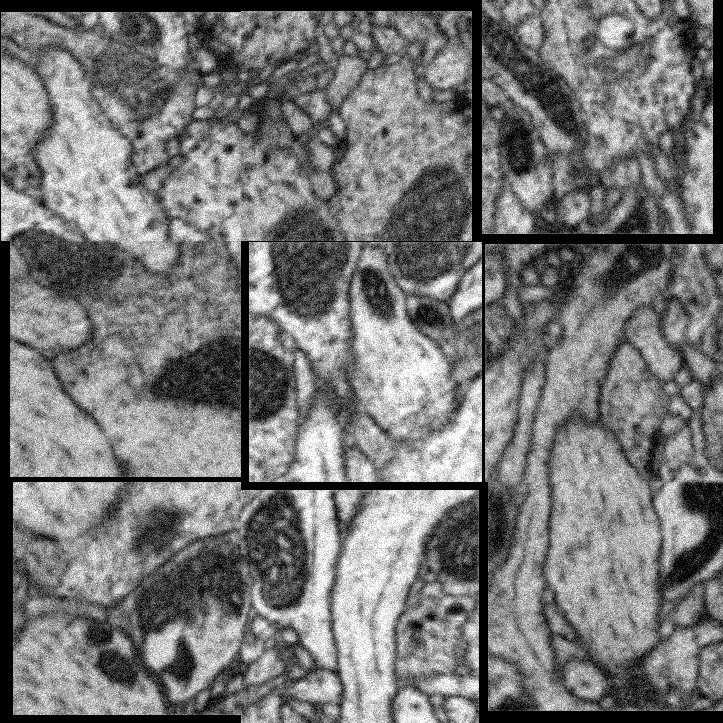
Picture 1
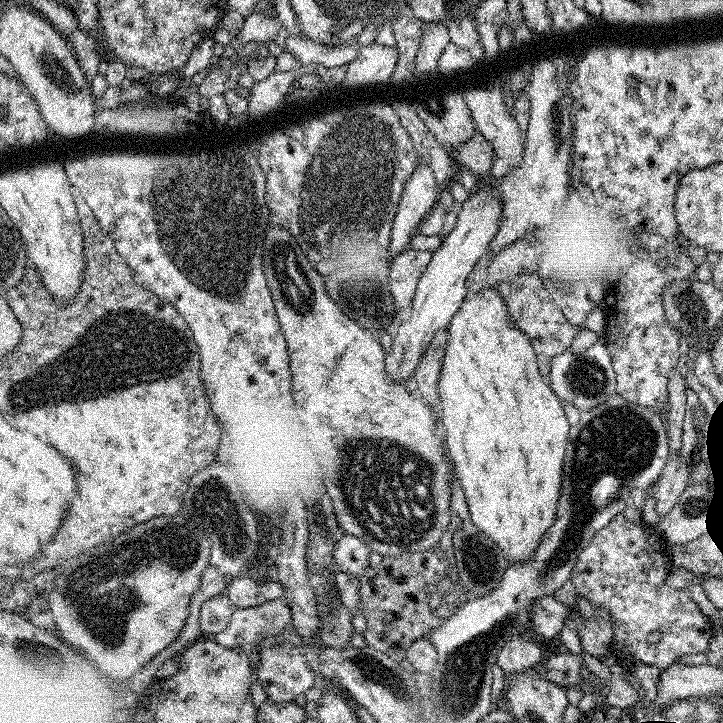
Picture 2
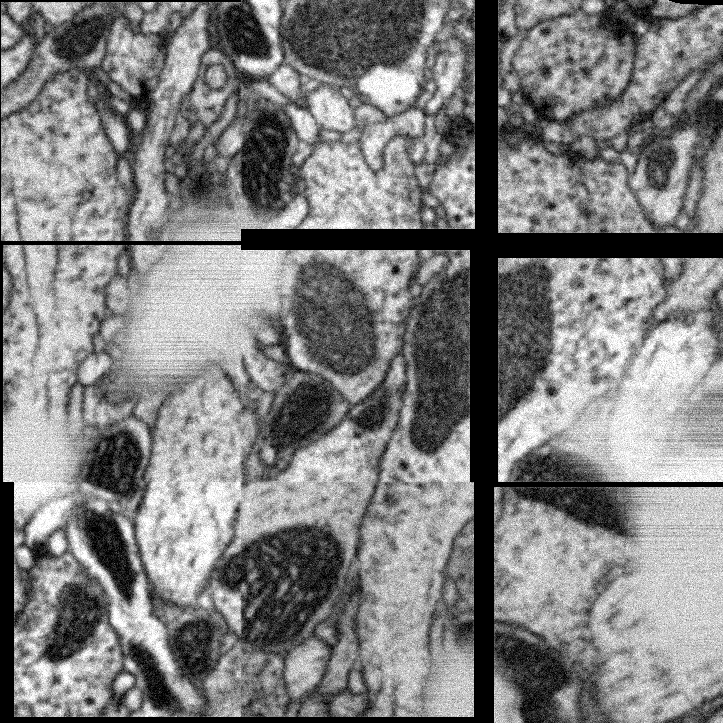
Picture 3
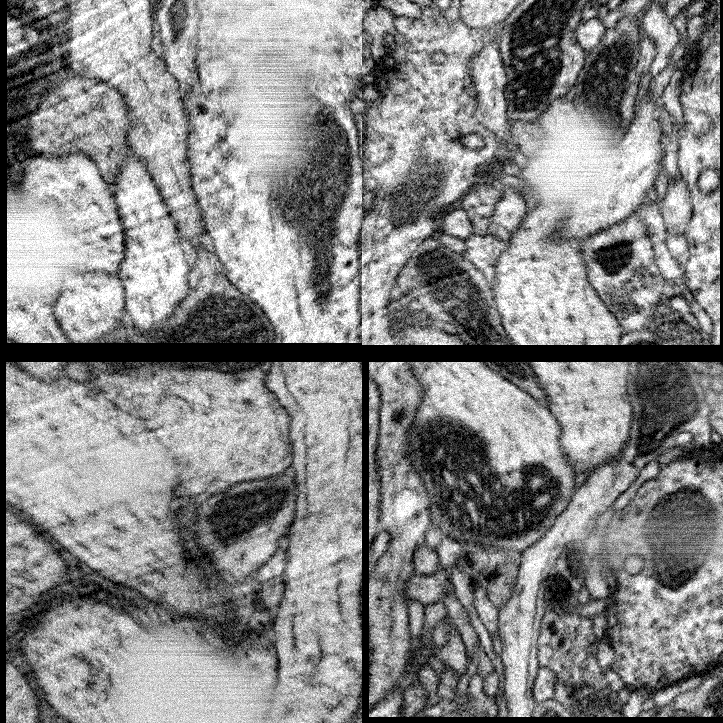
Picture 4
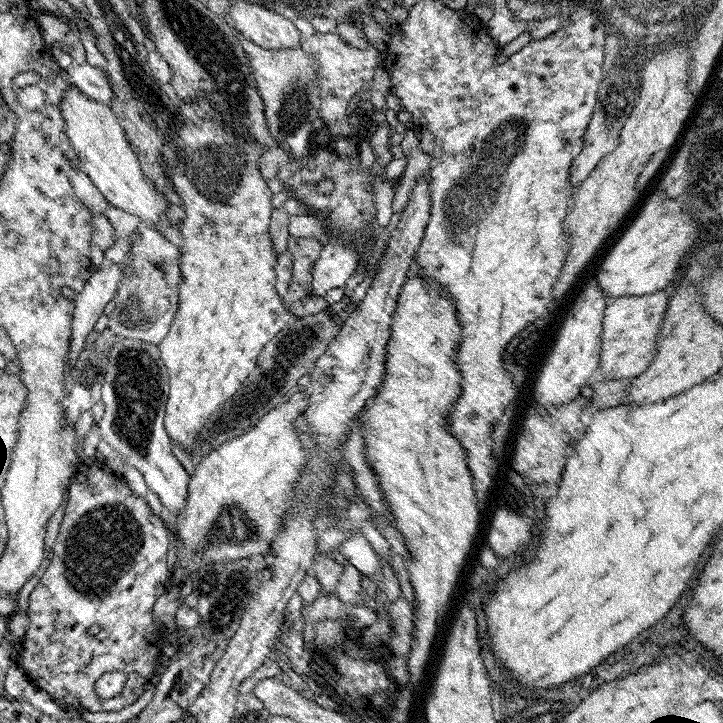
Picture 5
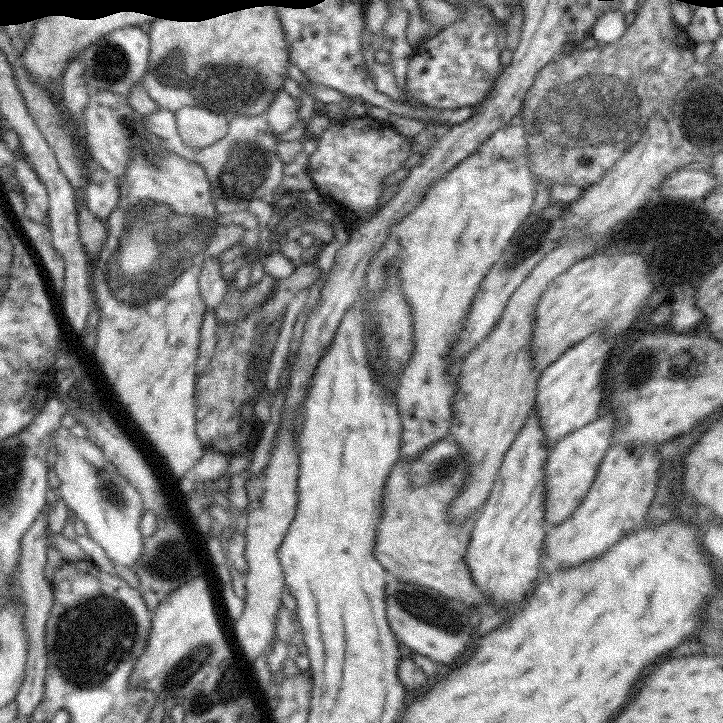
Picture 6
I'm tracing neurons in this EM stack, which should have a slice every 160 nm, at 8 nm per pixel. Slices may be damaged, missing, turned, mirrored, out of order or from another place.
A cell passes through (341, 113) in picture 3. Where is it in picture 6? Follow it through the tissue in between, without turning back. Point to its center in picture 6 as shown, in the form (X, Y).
(198, 129)

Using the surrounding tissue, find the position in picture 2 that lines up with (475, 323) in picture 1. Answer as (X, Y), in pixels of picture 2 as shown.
(384, 290)

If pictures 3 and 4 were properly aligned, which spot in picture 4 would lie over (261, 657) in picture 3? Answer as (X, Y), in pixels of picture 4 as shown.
(469, 554)

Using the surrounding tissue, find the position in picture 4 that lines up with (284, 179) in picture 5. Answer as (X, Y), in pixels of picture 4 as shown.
(496, 139)

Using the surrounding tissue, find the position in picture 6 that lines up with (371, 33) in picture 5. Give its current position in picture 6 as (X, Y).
(304, 136)

